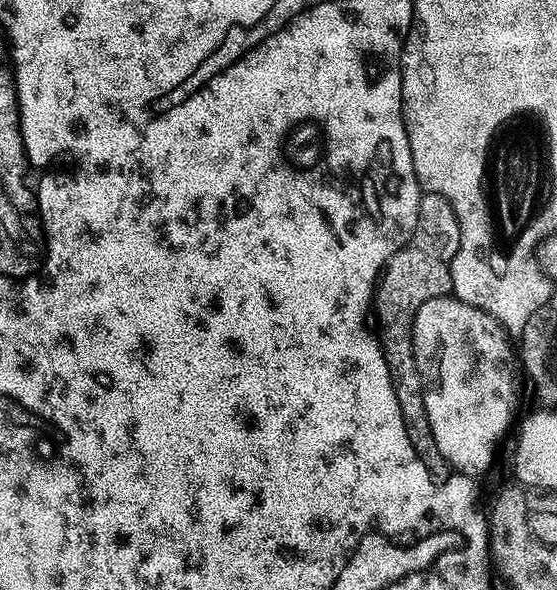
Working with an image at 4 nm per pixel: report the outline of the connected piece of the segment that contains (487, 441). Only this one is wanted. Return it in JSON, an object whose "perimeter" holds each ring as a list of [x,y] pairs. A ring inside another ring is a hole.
{"perimeter":[[[435,296],[415,312],[415,324],[413,325],[413,355],[417,361],[417,367],[421,373],[421,384],[425,388],[425,415],[431,424],[431,436],[435,436],[435,444],[439,452],[444,456],[445,461],[449,463],[458,475],[473,476],[469,474],[481,474],[493,462],[493,457],[497,454],[497,441],[509,430],[509,425],[513,422],[513,409],[517,406],[517,382],[513,379],[513,362],[515,366],[515,346],[511,343],[510,335],[505,329],[485,311],[477,307],[471,307],[463,303],[454,296]]]}

